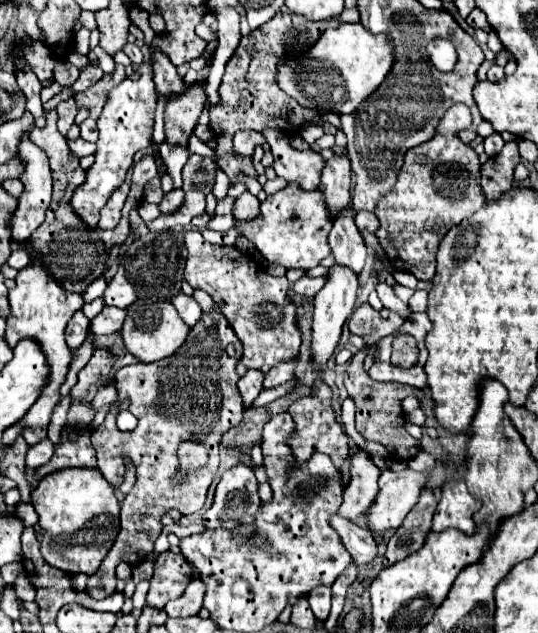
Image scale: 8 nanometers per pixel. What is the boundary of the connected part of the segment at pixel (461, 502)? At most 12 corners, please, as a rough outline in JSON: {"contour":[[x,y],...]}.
{"contour":[[447,481],[433,531],[475,533],[481,509],[465,481]]}

